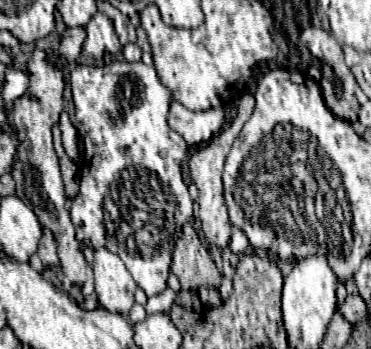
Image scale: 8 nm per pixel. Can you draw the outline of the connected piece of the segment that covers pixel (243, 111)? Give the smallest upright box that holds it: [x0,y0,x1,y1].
[189,94,256,248]

